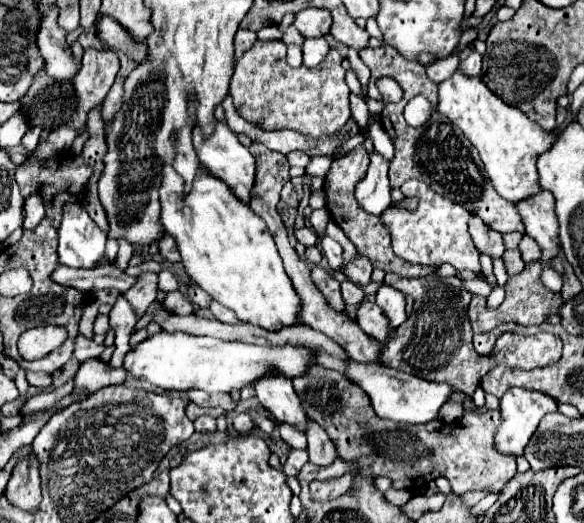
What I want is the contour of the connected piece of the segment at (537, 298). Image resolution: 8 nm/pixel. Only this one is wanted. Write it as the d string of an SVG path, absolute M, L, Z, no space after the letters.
M532 262L532 266L526 266L520 274L510 276L510 278L506 280L506 296L504 296L504 302L502 302L498 308L494 308L494 310L490 310L490 308L486 306L486 298L474 296L474 298L472 298L472 328L474 328L474 332L490 332L492 328L496 328L496 326L502 324L502 322L542 324L542 322L546 322L546 318L548 318L550 314L558 314L560 304L562 304L562 296L550 292L550 290L542 284L540 274L542 274L540 262Z

